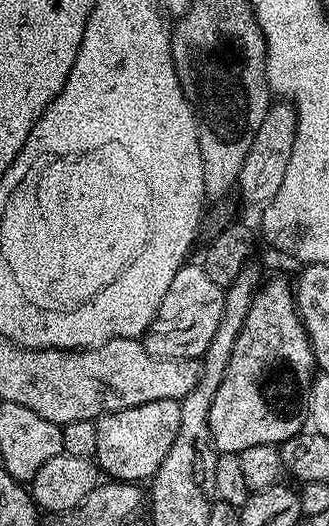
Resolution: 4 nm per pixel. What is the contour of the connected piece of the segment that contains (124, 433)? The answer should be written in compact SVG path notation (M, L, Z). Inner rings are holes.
M175 399L147 401L127 409L119 409L96 420L99 445L95 462L110 480L140 484L141 479L152 480L154 473L163 465L163 457L175 445L175 433L179 433L181 404Z

